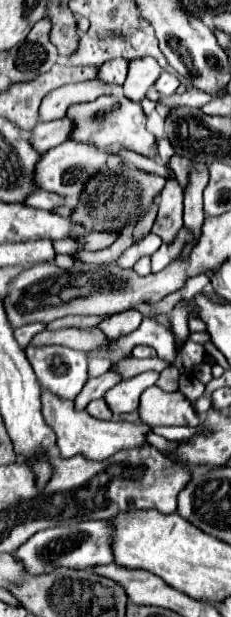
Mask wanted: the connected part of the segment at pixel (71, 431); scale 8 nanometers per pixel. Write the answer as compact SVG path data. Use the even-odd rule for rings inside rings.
M43 392L41 400L43 400L43 418L45 418L47 426L53 428L53 432L57 436L57 448L63 458L83 454L89 460L103 462L121 450L141 448L143 444L147 444L147 434L151 432L151 426L147 426L147 424L133 424L133 422L125 422L125 420L103 422L103 420L89 416L87 412L73 410L73 402L61 400L61 398L53 396L51 392Z

